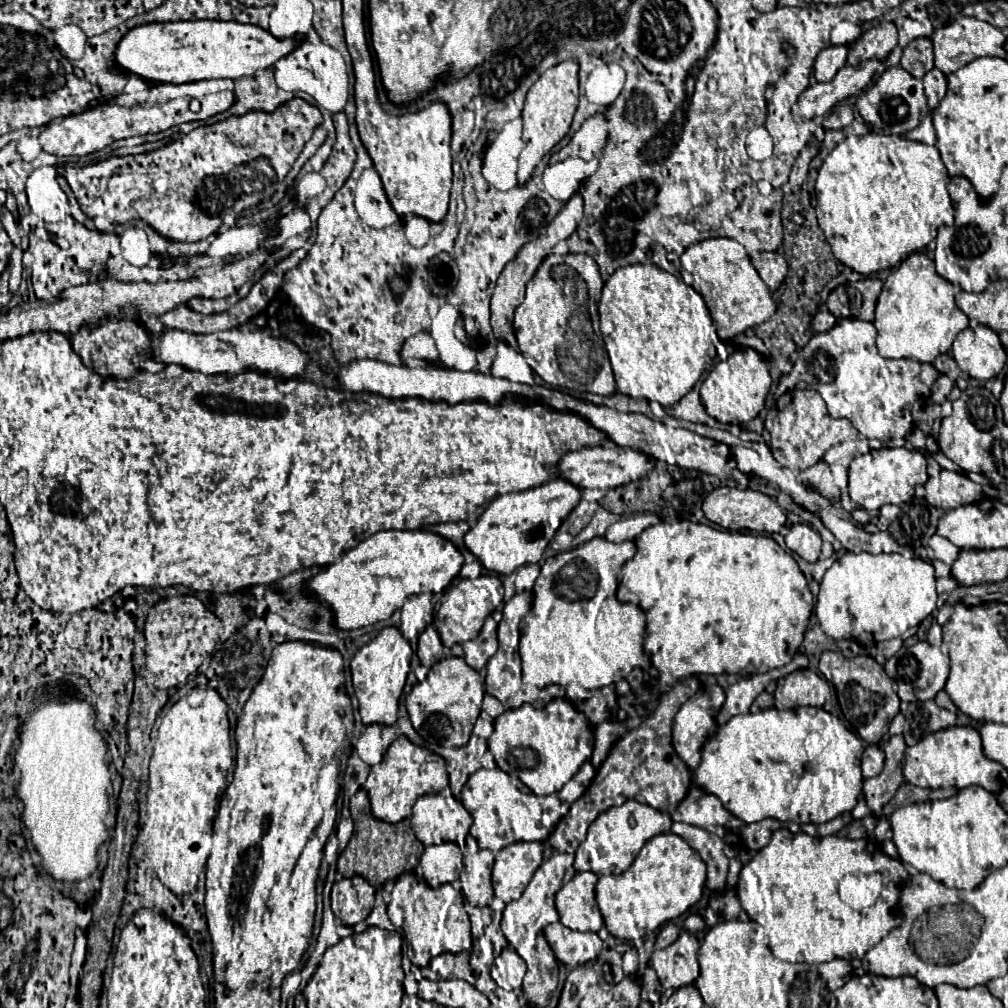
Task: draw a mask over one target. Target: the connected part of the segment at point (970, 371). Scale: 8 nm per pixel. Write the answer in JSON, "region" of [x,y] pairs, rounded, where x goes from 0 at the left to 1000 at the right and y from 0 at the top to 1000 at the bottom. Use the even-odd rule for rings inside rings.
{"region":[[[962,320],[944,340],[944,354],[952,368],[964,376],[986,376],[998,358],[996,344],[986,328]]]}

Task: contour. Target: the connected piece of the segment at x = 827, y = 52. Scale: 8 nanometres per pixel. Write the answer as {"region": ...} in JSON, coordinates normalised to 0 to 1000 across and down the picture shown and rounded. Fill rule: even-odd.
{"region":[[[825,45],[817,49],[808,64],[808,76],[810,80],[823,80],[833,66],[837,66],[841,57],[841,47],[839,45]]]}

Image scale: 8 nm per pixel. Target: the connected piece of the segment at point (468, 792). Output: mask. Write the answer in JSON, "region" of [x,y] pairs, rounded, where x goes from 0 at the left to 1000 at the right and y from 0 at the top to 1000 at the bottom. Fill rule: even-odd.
{"region":[[[581,755],[579,761],[575,761],[575,765],[556,785],[534,791],[518,785],[514,781],[516,773],[512,769],[506,769],[498,763],[476,763],[466,769],[456,791],[470,814],[466,820],[466,828],[474,834],[476,842],[488,844],[488,848],[512,834],[540,834],[548,826],[552,816],[563,807],[563,801],[585,781],[587,773],[589,761]]]}

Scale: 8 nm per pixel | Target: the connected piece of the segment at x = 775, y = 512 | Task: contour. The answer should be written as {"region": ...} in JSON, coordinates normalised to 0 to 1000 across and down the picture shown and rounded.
{"region":[[[710,483],[706,485],[698,499],[696,509],[704,519],[710,519],[718,525],[744,525],[748,529],[772,529],[780,517],[776,505],[760,491],[748,485],[732,485],[732,483]]]}

